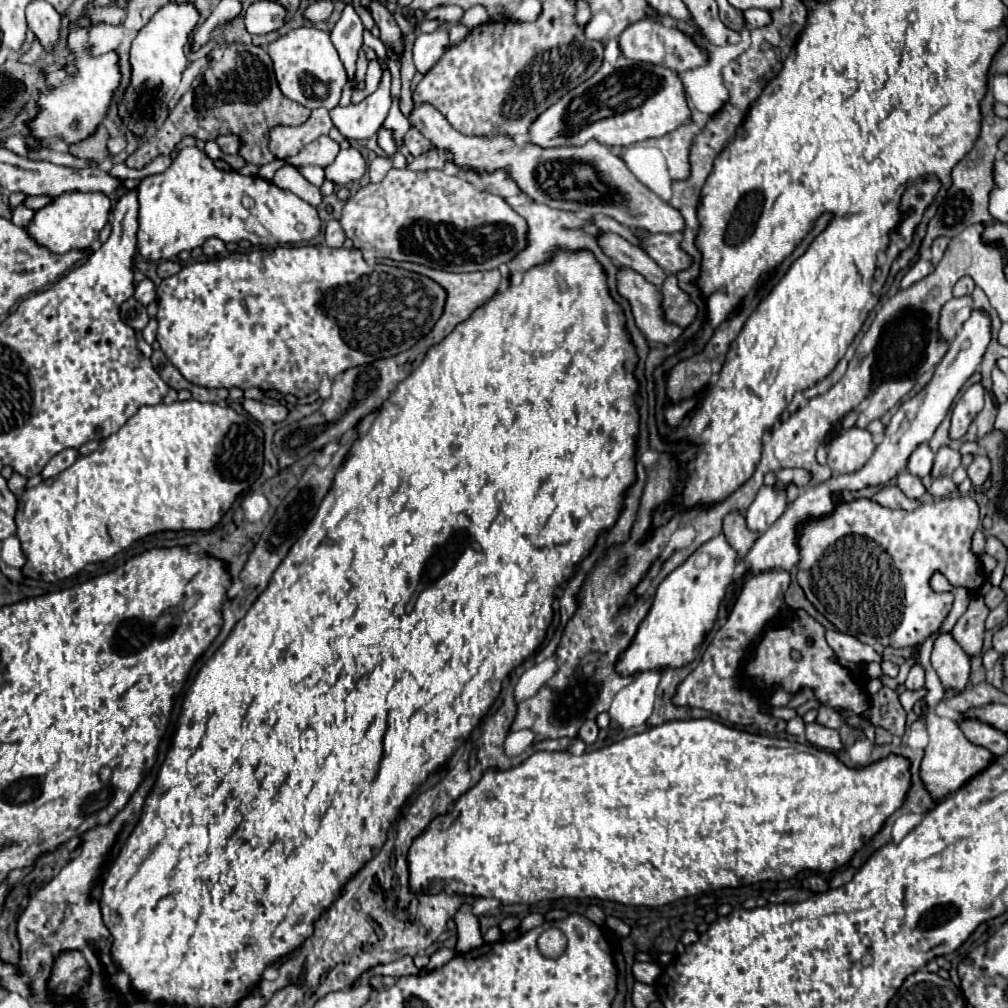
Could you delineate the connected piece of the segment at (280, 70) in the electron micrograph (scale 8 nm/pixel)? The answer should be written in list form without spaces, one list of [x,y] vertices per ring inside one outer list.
[[[299,27],[273,41],[267,47],[267,53],[273,61],[275,79],[285,97],[309,109],[333,109],[339,105],[341,89],[347,83],[347,71],[329,39],[329,33],[315,27]]]

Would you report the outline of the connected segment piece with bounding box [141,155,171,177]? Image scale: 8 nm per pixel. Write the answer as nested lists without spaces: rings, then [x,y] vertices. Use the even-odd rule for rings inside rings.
[[[157,157],[153,163],[149,163],[145,169],[141,169],[141,177],[149,177],[149,175],[155,175],[155,173],[161,173],[169,167],[171,163],[171,157]]]

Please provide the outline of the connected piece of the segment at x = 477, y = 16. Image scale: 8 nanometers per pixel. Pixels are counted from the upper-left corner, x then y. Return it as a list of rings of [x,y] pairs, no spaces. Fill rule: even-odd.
[[[477,5],[465,11],[465,15],[459,19],[459,23],[467,25],[469,29],[475,29],[475,27],[479,27],[481,23],[486,23],[488,20],[489,14],[487,9],[482,5]],[[469,15],[471,15],[471,19],[469,19]]]

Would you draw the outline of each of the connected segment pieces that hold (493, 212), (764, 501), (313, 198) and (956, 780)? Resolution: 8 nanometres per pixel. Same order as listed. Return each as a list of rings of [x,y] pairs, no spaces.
[[[391,169],[385,179],[381,183],[369,183],[365,187],[361,187],[351,199],[347,199],[345,207],[343,207],[343,213],[341,213],[341,219],[339,219],[345,235],[355,243],[355,247],[359,251],[363,251],[365,259],[367,257],[373,257],[373,259],[383,259],[383,257],[389,257],[393,261],[415,261],[415,263],[421,263],[421,265],[427,265],[427,267],[433,267],[433,269],[441,269],[441,271],[453,271],[453,273],[465,273],[465,271],[491,271],[491,269],[497,269],[501,263],[509,263],[511,259],[515,259],[525,247],[527,247],[527,221],[517,215],[505,199],[501,199],[499,195],[495,193],[489,193],[489,191],[479,191],[475,189],[475,185],[471,185],[467,179],[463,177],[457,177],[457,175],[447,175],[445,171],[439,171],[439,169],[429,169],[429,171],[411,171],[411,169]]]
[[[761,487],[755,501],[751,503],[751,507],[747,509],[745,521],[747,527],[755,533],[765,533],[785,511],[787,507],[787,499],[785,499],[785,491],[775,489],[775,487]]]
[[[285,165],[285,167],[277,169],[277,173],[275,173],[275,177],[273,177],[273,183],[279,185],[281,189],[287,189],[287,191],[295,193],[297,197],[301,197],[303,201],[311,203],[313,207],[317,207],[317,205],[323,201],[323,195],[319,193],[319,187],[311,185],[311,183],[299,173],[297,167]]]
[[[935,637],[927,639],[921,647],[921,665],[925,667],[925,687],[929,689],[925,701],[929,705],[929,715],[927,715],[927,731],[929,731],[929,745],[925,749],[925,757],[923,757],[923,763],[921,763],[921,779],[925,781],[927,785],[927,791],[931,793],[933,799],[941,801],[945,799],[951,791],[959,789],[961,785],[965,785],[971,777],[975,777],[977,773],[981,773],[983,769],[987,769],[987,765],[991,763],[993,755],[979,747],[979,745],[973,745],[971,741],[967,741],[967,737],[963,735],[963,731],[957,727],[955,721],[951,719],[943,719],[943,717],[937,717],[935,713],[935,707],[937,703],[943,699],[943,685],[937,677],[937,673],[931,669],[931,663],[929,663],[929,655],[931,655],[931,647],[933,647],[933,641]]]

